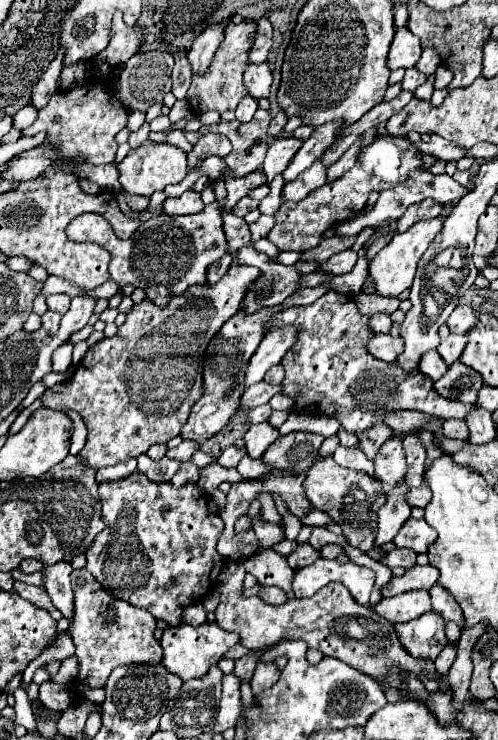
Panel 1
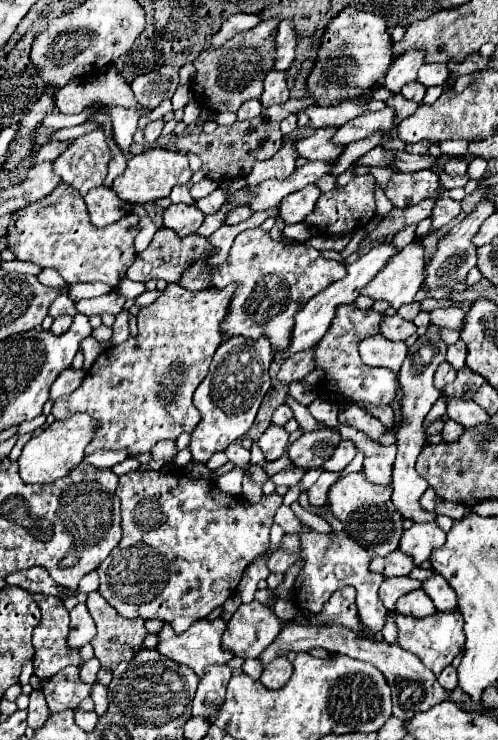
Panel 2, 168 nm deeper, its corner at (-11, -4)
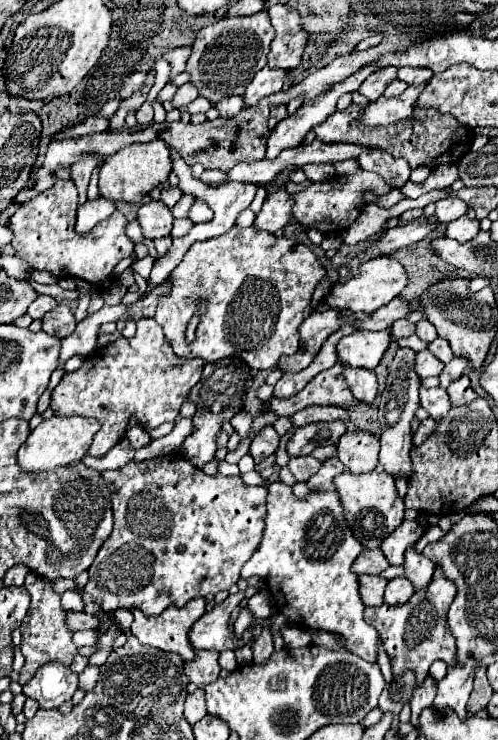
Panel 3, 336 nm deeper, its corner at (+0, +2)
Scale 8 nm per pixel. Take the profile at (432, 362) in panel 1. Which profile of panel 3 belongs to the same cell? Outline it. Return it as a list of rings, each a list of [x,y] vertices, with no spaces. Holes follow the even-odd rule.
[[[419,351],[417,353],[417,375],[421,379],[425,377],[437,377],[441,371],[443,371],[443,363],[431,353],[431,351]]]

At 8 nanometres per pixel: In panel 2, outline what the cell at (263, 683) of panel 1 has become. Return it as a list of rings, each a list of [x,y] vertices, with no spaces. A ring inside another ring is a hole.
[[[282,655],[280,659],[274,659],[274,663],[264,665],[264,673],[260,681],[268,689],[278,689],[290,679],[290,675],[292,675],[292,663]]]

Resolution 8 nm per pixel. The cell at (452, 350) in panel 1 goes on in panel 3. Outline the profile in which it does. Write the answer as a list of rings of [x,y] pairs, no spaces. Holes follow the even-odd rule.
[[[435,339],[433,343],[429,343],[429,347],[427,347],[439,361],[443,361],[443,363],[449,363],[451,359],[453,359],[453,351],[451,351],[451,347],[449,347],[449,341],[445,341],[445,339]]]

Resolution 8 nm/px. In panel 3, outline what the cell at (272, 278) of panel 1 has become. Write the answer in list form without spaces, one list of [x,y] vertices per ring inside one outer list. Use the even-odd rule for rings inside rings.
[[[235,225],[221,237],[193,243],[169,277],[173,281],[171,295],[159,301],[153,319],[163,327],[179,357],[219,361],[221,357],[239,355],[251,369],[273,369],[281,355],[299,349],[297,327],[305,319],[313,291],[327,277],[327,271],[305,243],[279,239],[255,229],[255,225],[247,229]],[[199,299],[209,301],[209,311],[197,325],[195,341],[187,343],[187,321]]]

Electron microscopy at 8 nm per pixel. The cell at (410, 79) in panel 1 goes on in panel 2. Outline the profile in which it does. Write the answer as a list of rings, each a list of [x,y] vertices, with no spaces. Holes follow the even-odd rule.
[[[414,81],[414,83],[404,85],[400,93],[404,95],[404,99],[410,99],[410,101],[414,101],[414,103],[420,103],[420,101],[422,101],[422,97],[424,97],[424,93],[426,93],[426,87],[424,87],[422,83]]]

